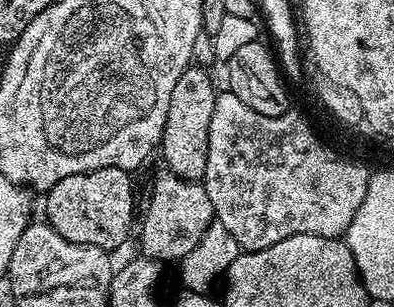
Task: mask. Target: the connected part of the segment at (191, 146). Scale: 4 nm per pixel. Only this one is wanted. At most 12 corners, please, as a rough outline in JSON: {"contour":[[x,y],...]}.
{"contour":[[188,66],[169,98],[166,171],[202,181],[217,87]]}

